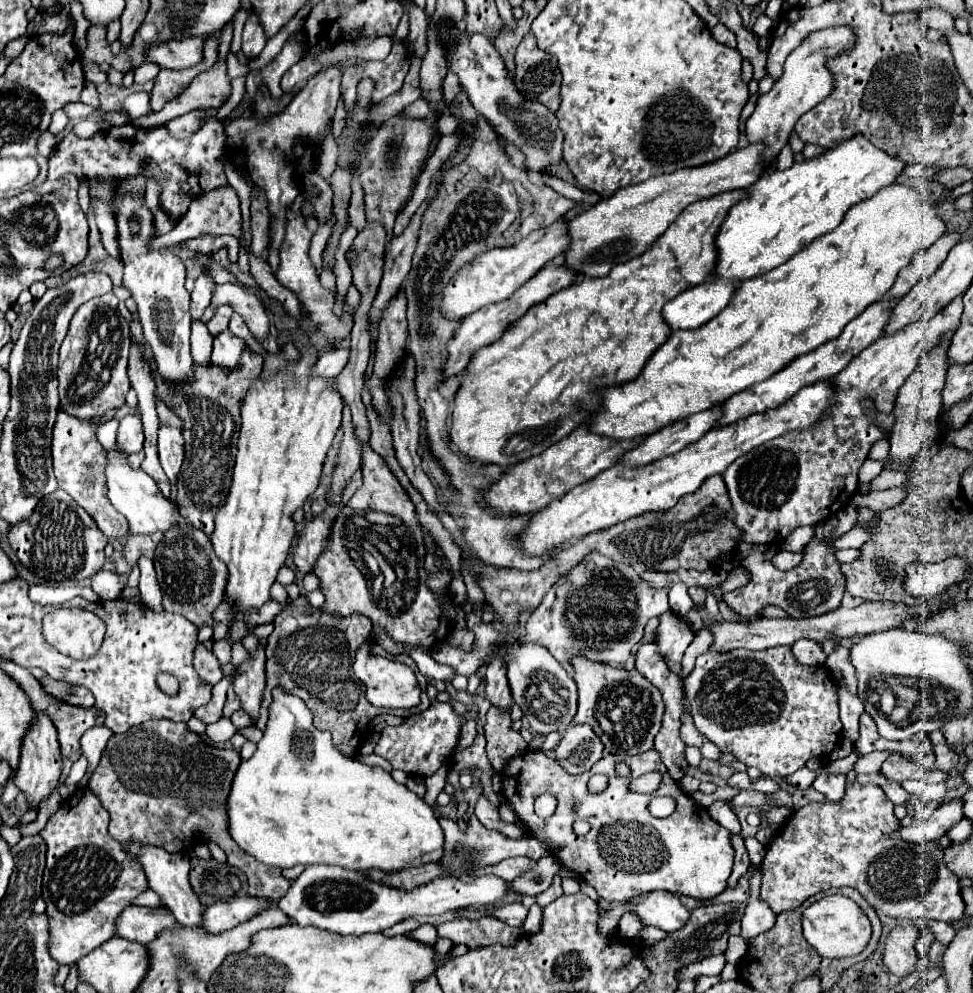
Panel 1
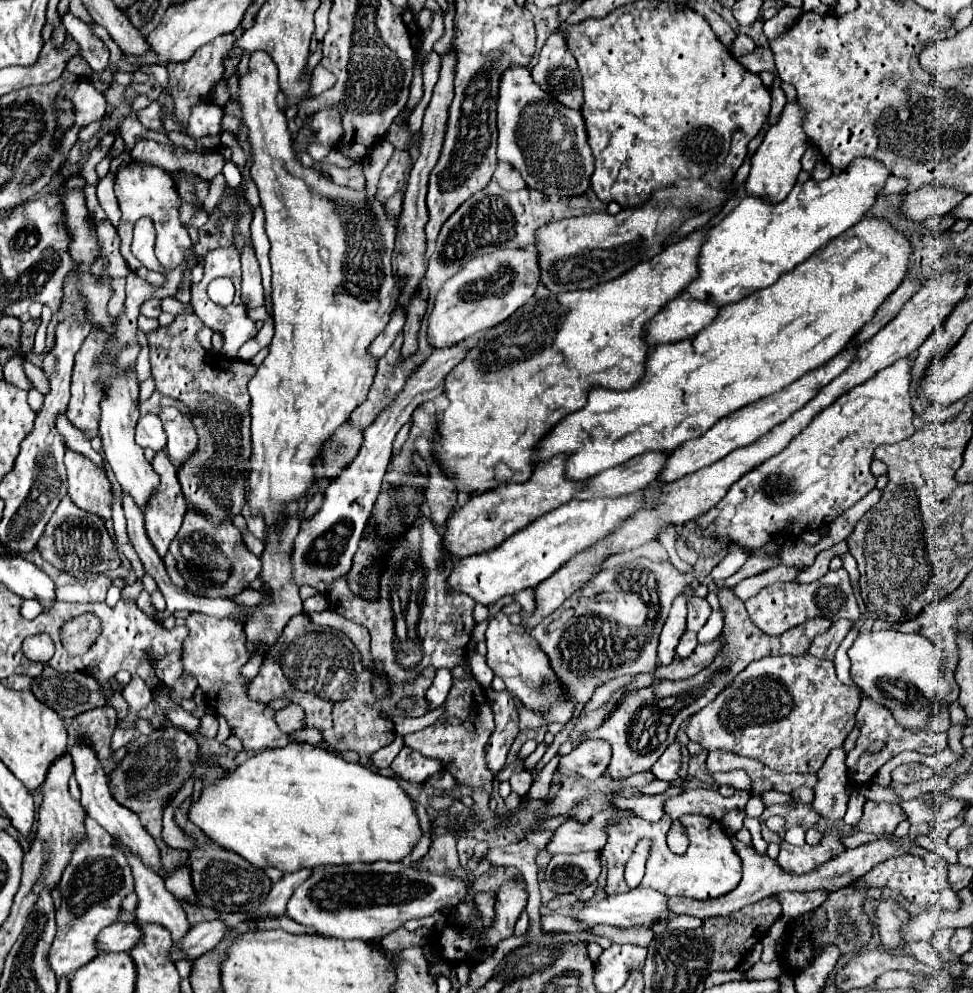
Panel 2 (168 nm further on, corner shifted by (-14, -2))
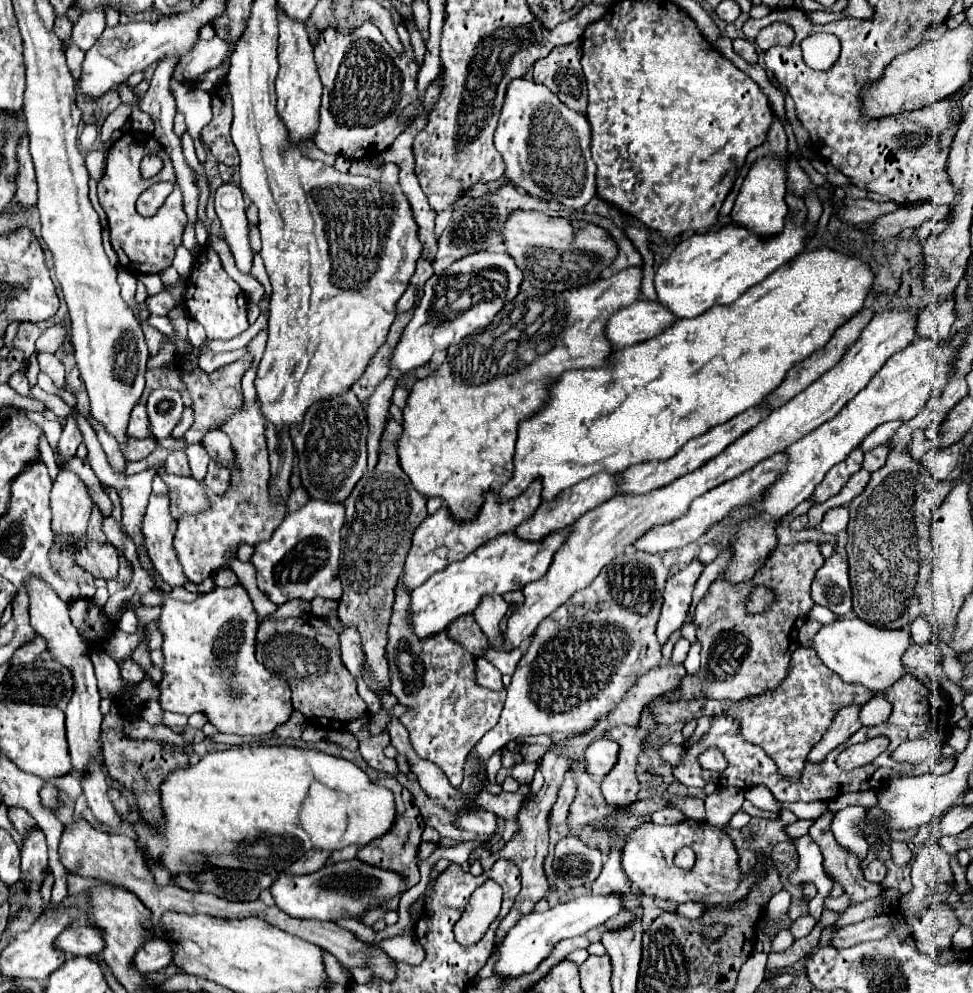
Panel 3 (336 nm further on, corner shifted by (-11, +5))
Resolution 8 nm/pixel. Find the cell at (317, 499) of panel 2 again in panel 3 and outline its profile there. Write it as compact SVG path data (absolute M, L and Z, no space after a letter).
M296 488L292 490L292 494L288 496L288 512L296 512L298 508L302 508L308 502L308 494L304 492L304 488Z

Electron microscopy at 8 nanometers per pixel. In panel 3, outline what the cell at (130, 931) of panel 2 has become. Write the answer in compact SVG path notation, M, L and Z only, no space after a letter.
M86 924L78 928L66 928L54 942L54 948L70 954L70 956L96 956L100 954L100 948L104 948L104 940L100 940L100 932L94 928L88 928Z

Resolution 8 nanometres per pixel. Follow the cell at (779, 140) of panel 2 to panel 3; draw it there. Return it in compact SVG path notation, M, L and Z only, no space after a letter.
M778 158L772 160L758 160L750 174L746 176L742 190L736 198L734 210L730 214L732 224L746 228L750 232L754 232L760 238L768 238L768 236L776 236L784 230L784 218L788 214L788 206L784 202L786 196L786 172L784 172L784 162L780 162Z

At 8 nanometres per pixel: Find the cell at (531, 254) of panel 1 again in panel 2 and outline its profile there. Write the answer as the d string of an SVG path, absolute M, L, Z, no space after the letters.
M501 249L489 255L473 257L457 275L453 275L437 293L433 313L429 317L431 347L455 345L479 331L491 329L521 305L525 305L539 285L539 251L537 249Z

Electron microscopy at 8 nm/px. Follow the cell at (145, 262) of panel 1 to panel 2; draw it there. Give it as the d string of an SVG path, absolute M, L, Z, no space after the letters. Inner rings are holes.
M131 163L131 165L119 169L117 181L115 181L115 195L117 195L117 199L119 199L119 207L121 207L121 213L123 213L123 215L121 215L121 223L119 223L119 227L117 227L117 233L119 233L119 237L121 237L121 255L123 255L123 259L131 265L133 273L139 275L141 279L145 279L147 283L155 285L155 287L163 287L165 281L167 281L167 275L165 275L165 273L171 271L171 269L175 269L175 267L179 267L181 263L187 263L187 269L185 269L185 273L183 273L183 279L181 279L179 289L189 289L189 287L191 287L191 269L197 265L197 255L195 255L195 251L191 249L191 237L189 237L187 229L185 229L185 227L181 225L181 221L179 221L179 213L177 213L177 209L179 209L179 195L177 195L177 189L175 189L175 185L173 185L171 175L169 175L167 171L163 171L163 169L157 169L157 167L149 167L149 165L141 165L141 163ZM145 215L151 217L153 223L155 223L155 231L157 231L155 255L157 255L159 263L163 265L165 273L157 273L157 271L151 271L151 269L139 265L137 257L131 253L133 225L135 225L135 221L137 221L139 217L145 217Z

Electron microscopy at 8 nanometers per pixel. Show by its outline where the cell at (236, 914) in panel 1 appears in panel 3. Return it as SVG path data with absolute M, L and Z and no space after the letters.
M152 938L142 948L138 948L132 964L140 974L150 974L166 968L172 962L170 942L166 938Z

